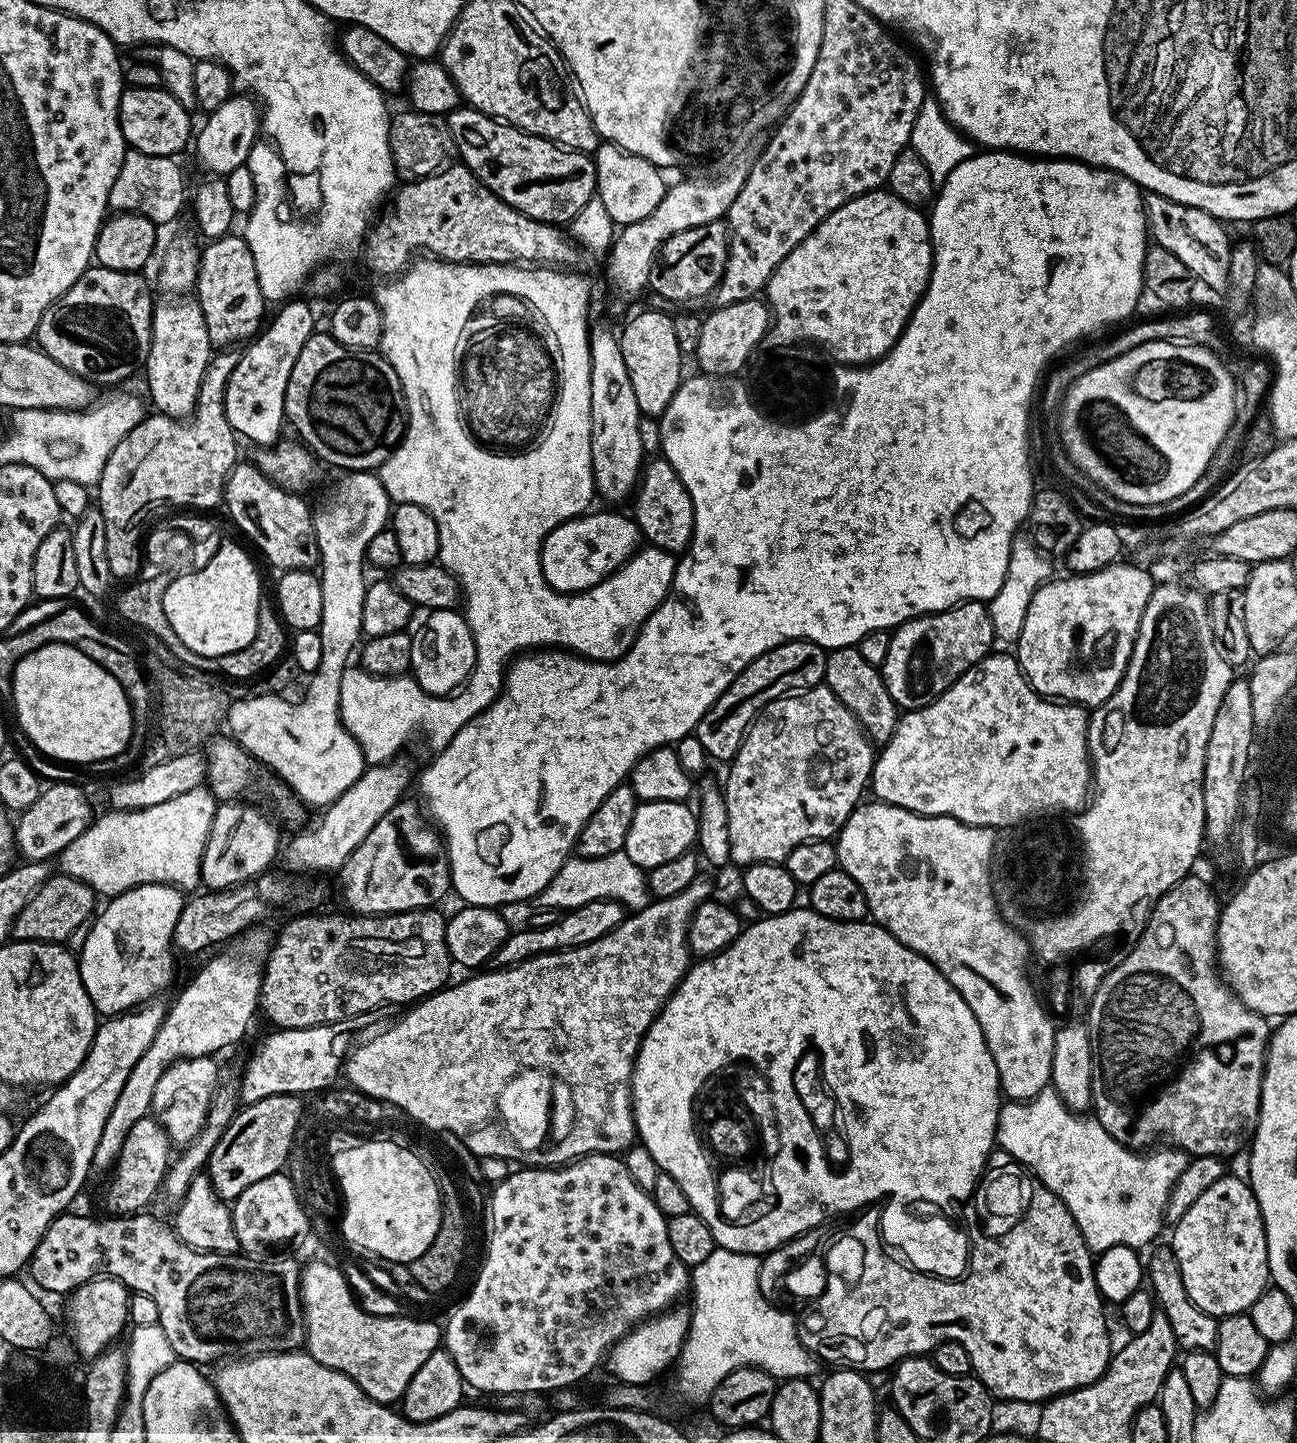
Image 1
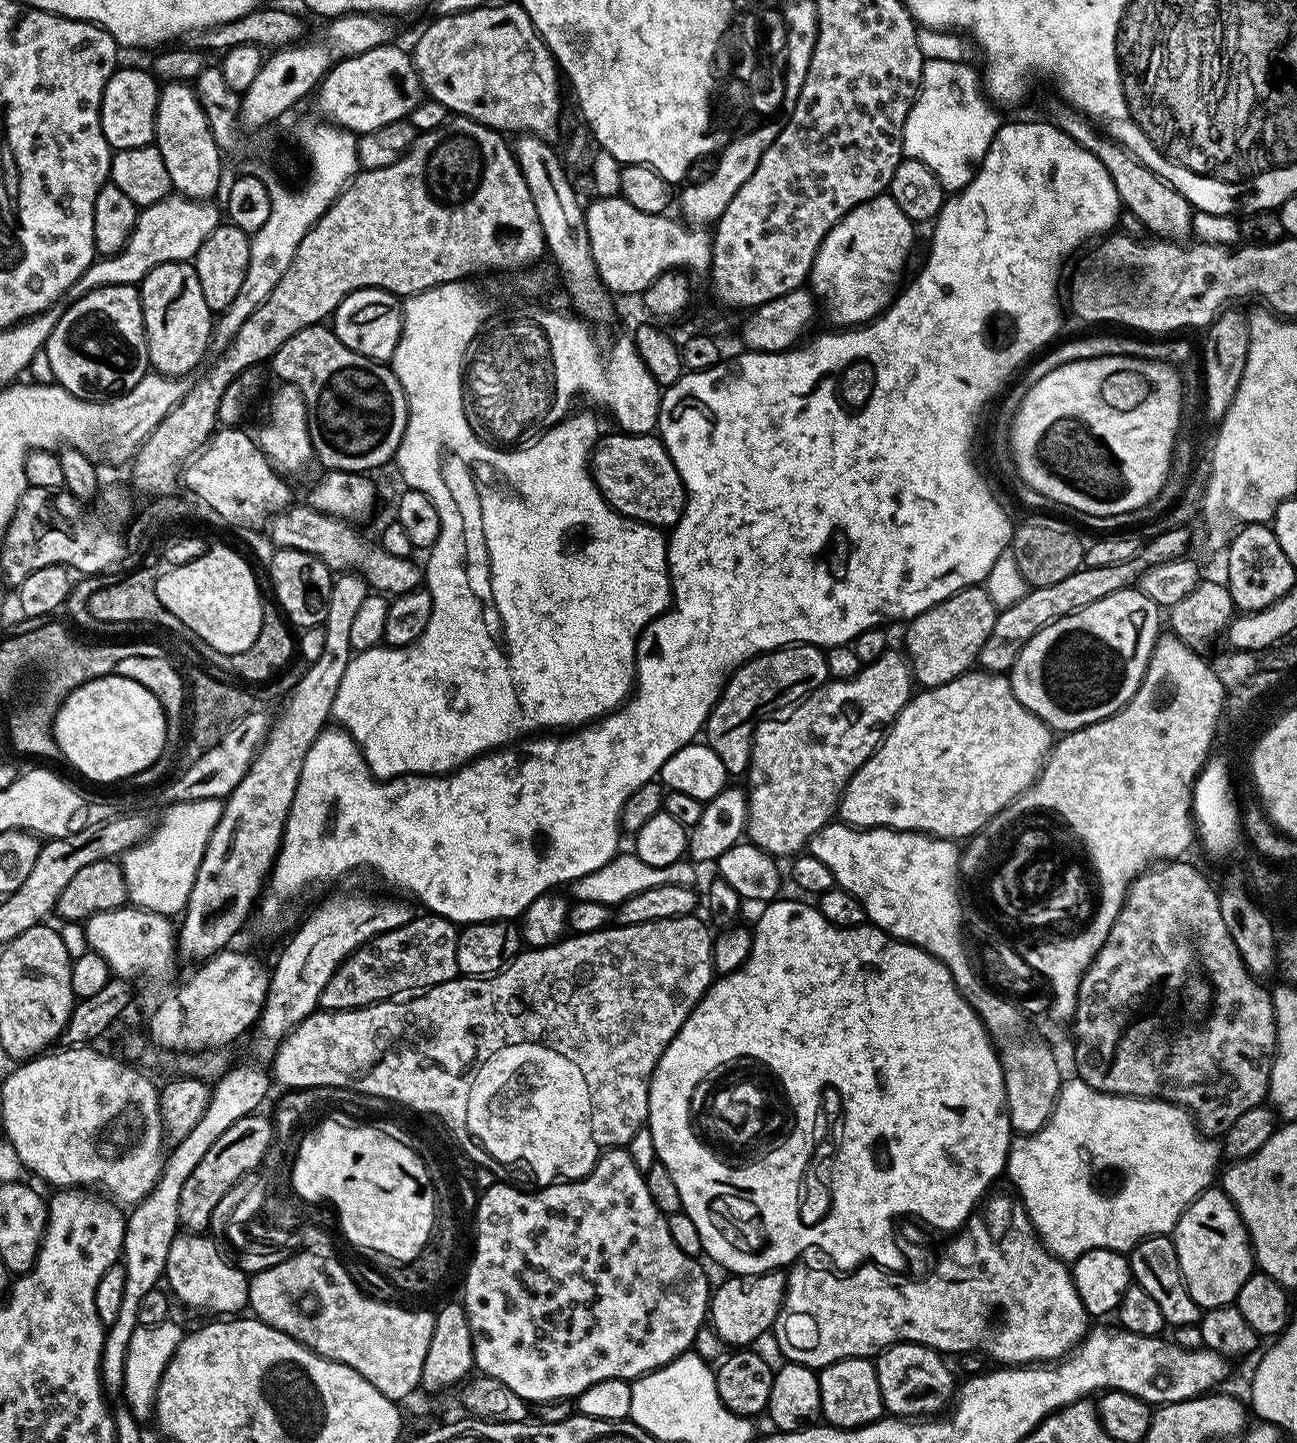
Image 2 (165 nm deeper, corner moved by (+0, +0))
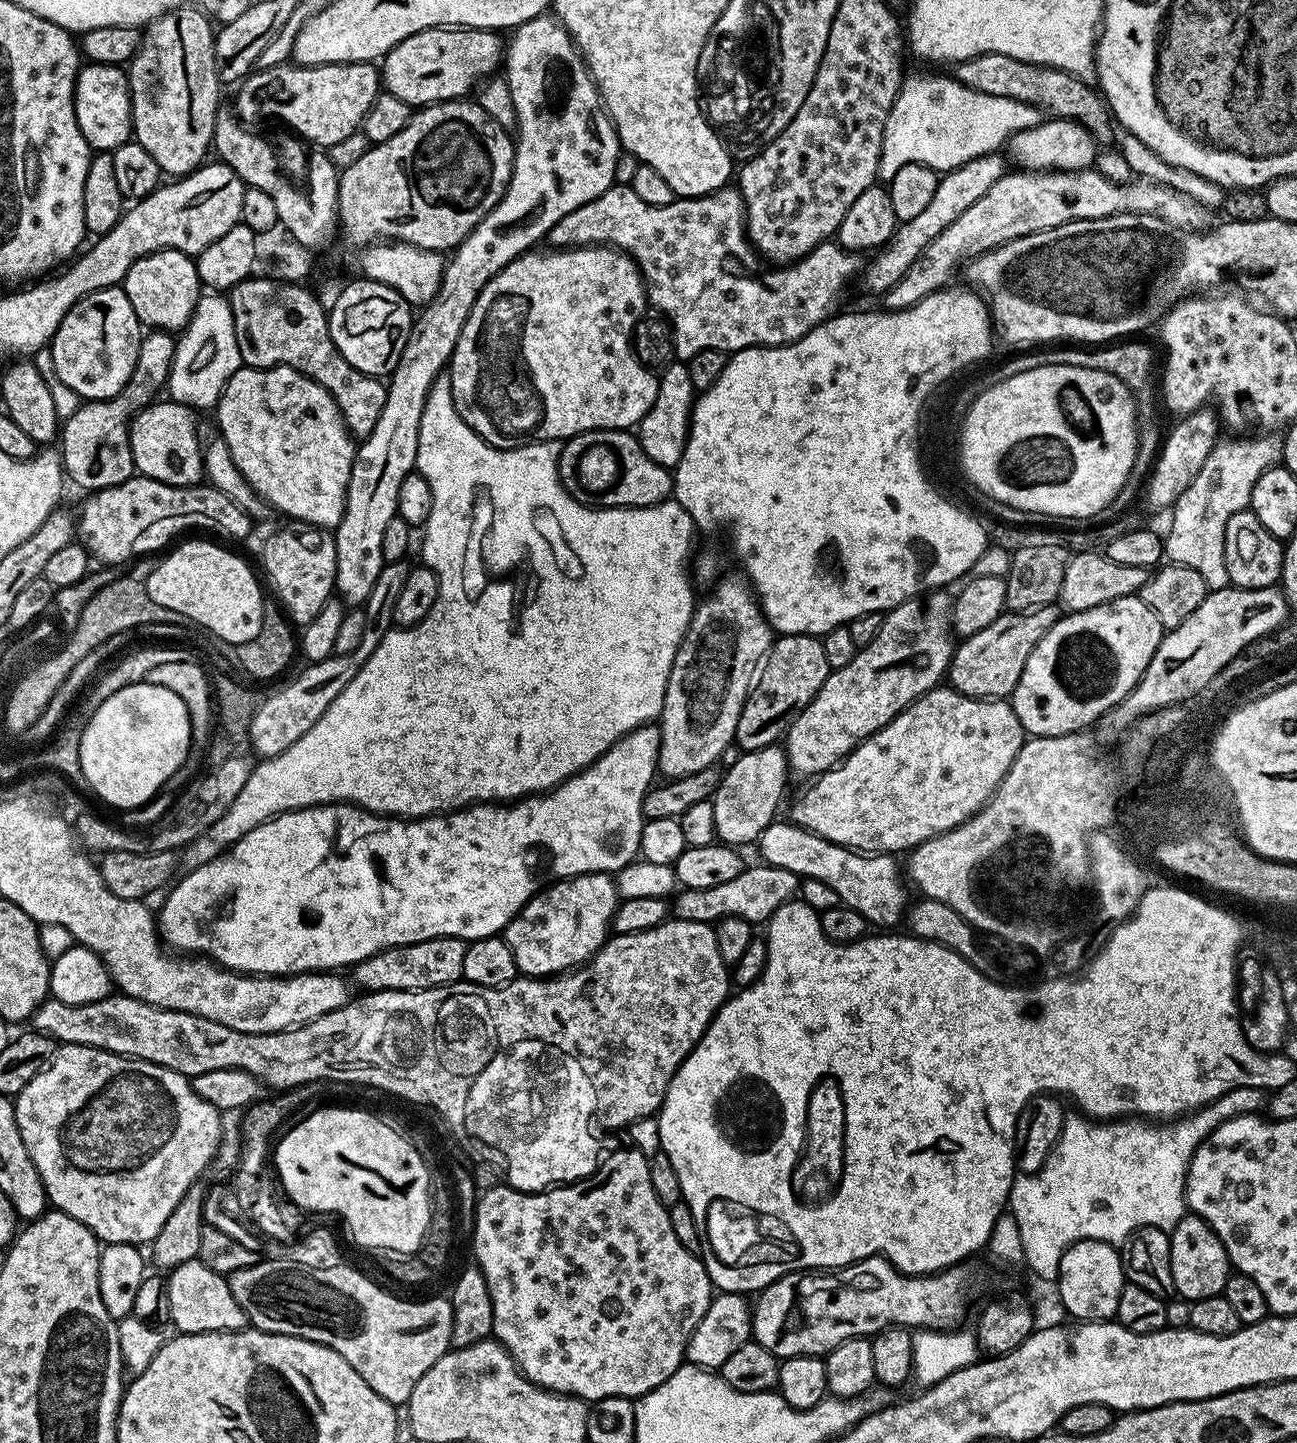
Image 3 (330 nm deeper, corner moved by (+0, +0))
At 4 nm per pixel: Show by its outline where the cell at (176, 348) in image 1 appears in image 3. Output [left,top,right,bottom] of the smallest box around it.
[122,248,202,334]

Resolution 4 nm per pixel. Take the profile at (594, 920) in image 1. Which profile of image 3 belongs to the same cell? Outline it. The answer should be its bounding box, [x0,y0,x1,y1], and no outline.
[670,862,802,926]

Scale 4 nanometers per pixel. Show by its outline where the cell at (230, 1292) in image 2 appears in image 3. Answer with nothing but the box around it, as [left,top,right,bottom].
[166,1258,250,1334]

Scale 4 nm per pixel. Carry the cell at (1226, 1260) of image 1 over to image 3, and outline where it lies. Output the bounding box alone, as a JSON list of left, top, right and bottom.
[1170,1214,1230,1302]

